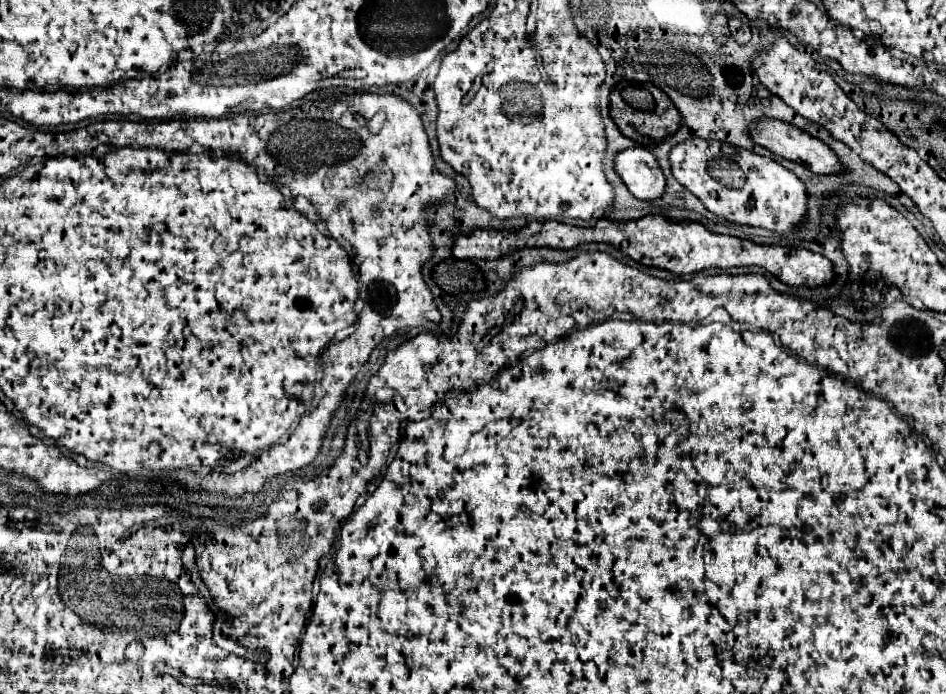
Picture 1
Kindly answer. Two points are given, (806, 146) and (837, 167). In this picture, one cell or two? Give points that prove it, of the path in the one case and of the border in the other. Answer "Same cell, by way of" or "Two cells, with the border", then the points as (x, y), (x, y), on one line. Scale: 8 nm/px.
Same cell, by way of (823, 154)

